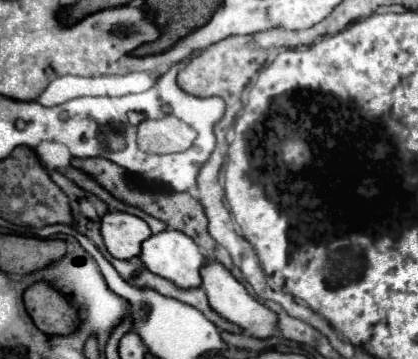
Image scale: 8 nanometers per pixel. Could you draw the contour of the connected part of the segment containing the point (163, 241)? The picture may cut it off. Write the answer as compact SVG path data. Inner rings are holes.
M165 229L165 231L161 231L161 233L151 235L149 239L143 241L139 259L143 261L143 265L145 265L151 273L161 275L161 277L173 281L173 283L175 283L177 287L181 287L181 289L191 289L191 287L199 287L199 285L201 285L199 269L205 265L205 257L203 257L203 253L199 251L199 247L195 245L195 241L193 241L191 237L187 237L185 233L181 233L181 231Z

